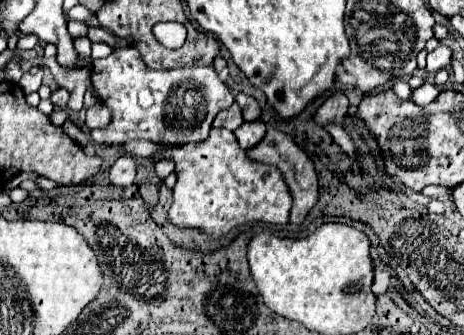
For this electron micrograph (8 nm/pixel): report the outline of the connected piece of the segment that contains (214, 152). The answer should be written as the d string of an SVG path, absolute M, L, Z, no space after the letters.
M213 128L207 142L167 146L153 154L151 160L175 162L177 182L173 186L173 204L169 208L169 224L177 228L197 228L213 238L229 234L233 228L249 222L289 224L291 192L279 168L247 158L245 150L235 142L233 132Z

